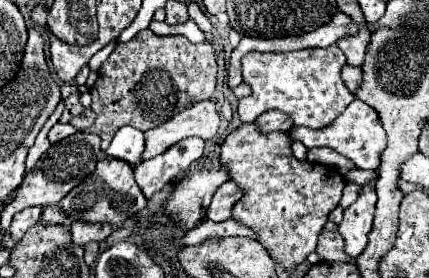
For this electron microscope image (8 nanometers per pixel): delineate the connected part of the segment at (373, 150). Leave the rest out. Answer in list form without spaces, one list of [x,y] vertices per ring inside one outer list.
[[[354,100],[332,124],[326,128],[310,130],[310,128],[292,128],[288,132],[290,142],[302,142],[306,148],[332,148],[338,154],[350,158],[362,170],[378,170],[382,162],[382,152],[386,150],[386,132],[378,120],[378,112],[362,100]]]

